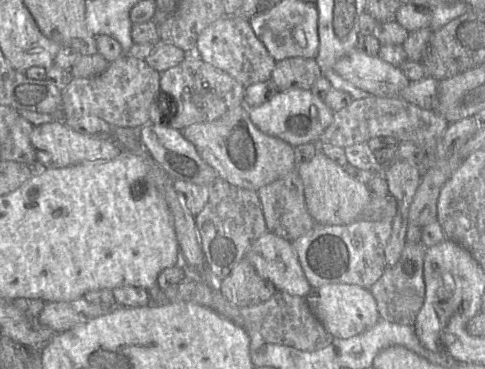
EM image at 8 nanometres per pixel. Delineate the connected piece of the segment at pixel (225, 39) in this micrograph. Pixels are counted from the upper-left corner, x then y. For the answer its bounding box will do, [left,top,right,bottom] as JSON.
[195,16,276,88]

